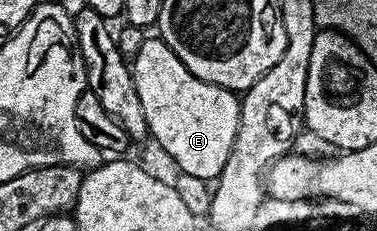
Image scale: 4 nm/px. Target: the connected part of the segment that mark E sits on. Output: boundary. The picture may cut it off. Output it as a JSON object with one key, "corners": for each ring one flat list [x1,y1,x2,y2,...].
{"corners":[[157,35,147,36,146,41,140,43,140,51,132,59,132,72,136,95,140,95,140,103,144,107,149,136,168,151,182,173,196,175,205,181,213,176,219,177,233,151,234,140,237,139,242,110,239,94,192,75,192,71,188,71,188,67,184,67,184,63,174,54,172,47,168,47]]}

